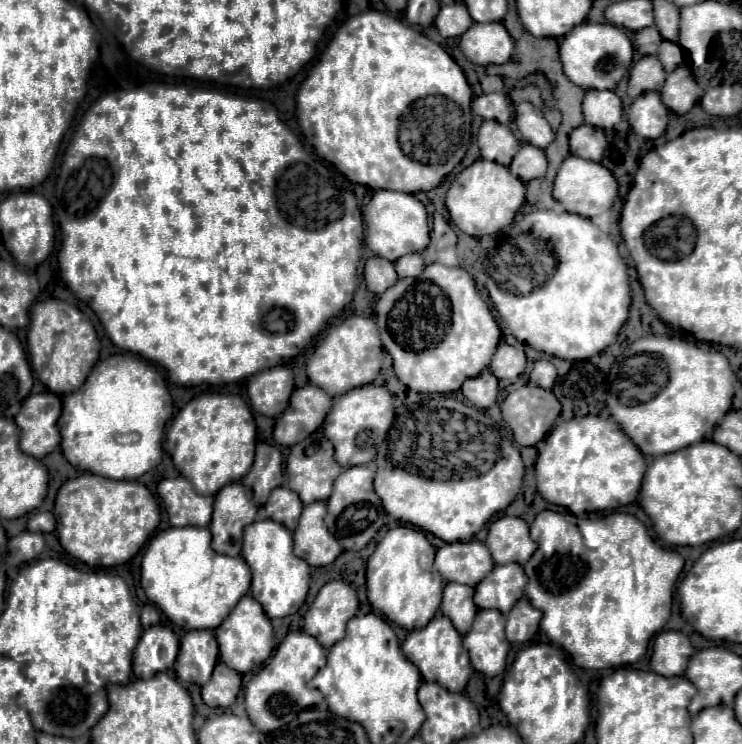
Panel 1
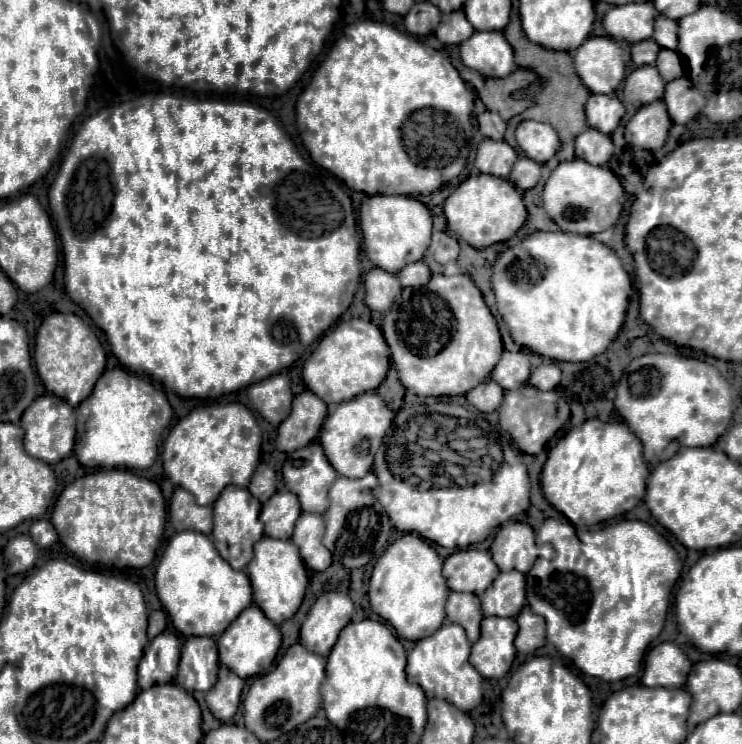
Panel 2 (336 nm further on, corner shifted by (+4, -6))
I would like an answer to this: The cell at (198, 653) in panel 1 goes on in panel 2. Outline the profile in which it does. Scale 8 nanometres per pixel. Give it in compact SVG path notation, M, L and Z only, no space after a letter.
M190 636L182 646L176 684L188 692L210 690L218 674L216 642L206 636Z

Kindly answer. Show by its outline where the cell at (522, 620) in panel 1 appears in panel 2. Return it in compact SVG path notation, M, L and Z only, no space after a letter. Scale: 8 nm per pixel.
M528 606L522 608L522 612L516 618L518 622L518 634L516 634L516 650L522 654L532 654L540 646L544 646L544 618L536 616Z

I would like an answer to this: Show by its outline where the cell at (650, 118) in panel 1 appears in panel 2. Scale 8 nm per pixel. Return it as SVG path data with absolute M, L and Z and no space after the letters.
M656 100L652 104L638 108L638 112L626 124L624 136L626 142L634 148L658 150L664 146L670 126L672 120L666 112L666 104L662 100Z

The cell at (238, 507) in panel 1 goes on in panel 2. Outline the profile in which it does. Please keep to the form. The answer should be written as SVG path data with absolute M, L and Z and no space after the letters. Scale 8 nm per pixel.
M224 488L220 498L214 502L214 530L212 542L218 554L234 568L244 570L248 560L252 560L252 546L264 536L260 522L260 502L246 488Z

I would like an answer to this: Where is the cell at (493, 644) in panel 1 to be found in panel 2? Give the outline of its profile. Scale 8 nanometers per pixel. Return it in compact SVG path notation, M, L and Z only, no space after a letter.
M490 616L482 620L480 638L472 644L470 664L484 678L502 678L510 670L516 648L516 620L514 618L498 618Z

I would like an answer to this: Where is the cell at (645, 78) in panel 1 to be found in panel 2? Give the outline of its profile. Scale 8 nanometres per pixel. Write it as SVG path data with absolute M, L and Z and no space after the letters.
M654 66L636 68L624 82L624 98L638 106L650 104L662 98L666 82Z

